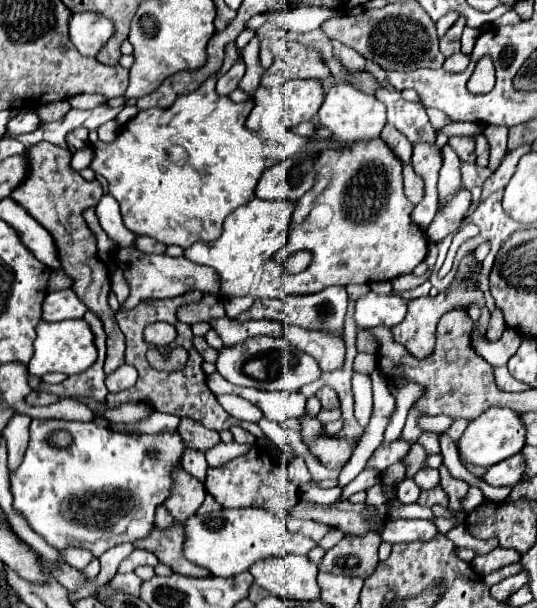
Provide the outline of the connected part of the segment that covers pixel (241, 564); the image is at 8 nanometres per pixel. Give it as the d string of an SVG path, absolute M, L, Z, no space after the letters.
M257 507L245 509L219 509L205 515L193 515L183 523L185 541L183 555L211 571L217 577L233 577L247 571L255 561L265 557L281 557L281 555L307 555L317 543L305 535L293 535L285 527L285 517L271 515L269 511Z

